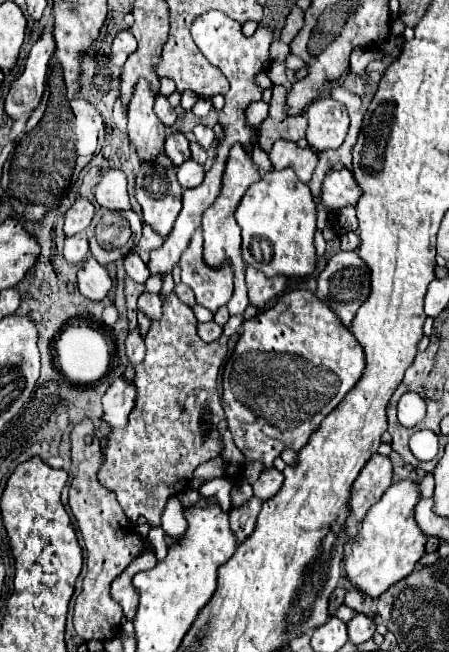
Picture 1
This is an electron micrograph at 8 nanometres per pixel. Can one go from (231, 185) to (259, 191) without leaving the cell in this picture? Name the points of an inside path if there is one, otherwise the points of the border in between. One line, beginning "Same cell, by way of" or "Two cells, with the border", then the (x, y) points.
Two cells, with the border (239, 228), (239, 224), (236, 222), (235, 211), (238, 204), (242, 201), (242, 196), (244, 196), (246, 190), (254, 182), (260, 181), (262, 172)

